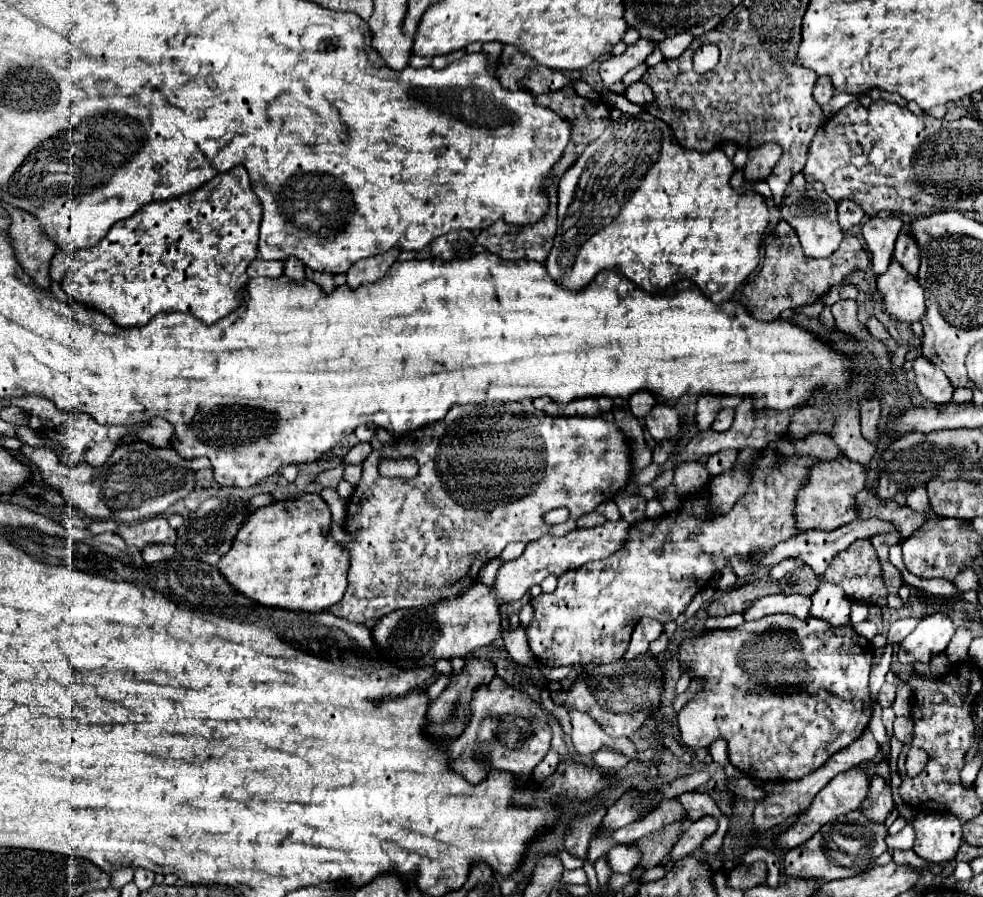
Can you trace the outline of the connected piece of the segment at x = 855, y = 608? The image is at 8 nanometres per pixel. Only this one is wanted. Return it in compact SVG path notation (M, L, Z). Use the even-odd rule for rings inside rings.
M854 602L851 605L850 620L853 625L865 621L868 617L868 605Z

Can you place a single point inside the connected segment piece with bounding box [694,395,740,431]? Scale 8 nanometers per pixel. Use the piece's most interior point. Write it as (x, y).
(707, 407)

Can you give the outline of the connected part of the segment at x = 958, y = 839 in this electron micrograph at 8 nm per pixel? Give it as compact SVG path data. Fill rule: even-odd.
M944 811L920 813L912 821L916 829L914 853L930 863L952 861L962 843L960 819Z

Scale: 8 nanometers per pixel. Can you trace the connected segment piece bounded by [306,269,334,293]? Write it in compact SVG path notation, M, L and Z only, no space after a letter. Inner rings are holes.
M306 269L306 279L314 281L316 285L320 285L324 289L324 293L332 291L334 289L334 277L330 273L320 273L320 271L312 271L312 269Z

